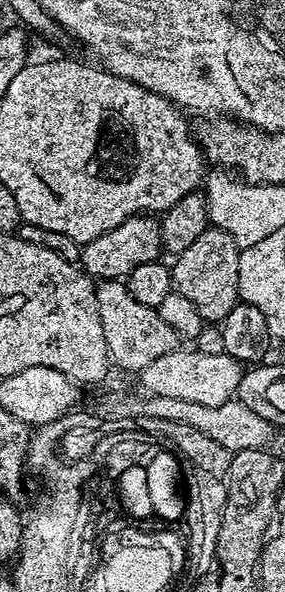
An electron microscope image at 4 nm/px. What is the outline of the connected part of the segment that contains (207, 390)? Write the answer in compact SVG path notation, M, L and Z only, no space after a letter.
M177 348L152 362L140 373L143 388L149 395L179 398L186 402L198 402L198 406L222 406L240 391L240 383L246 368L235 356L202 354L195 350Z

